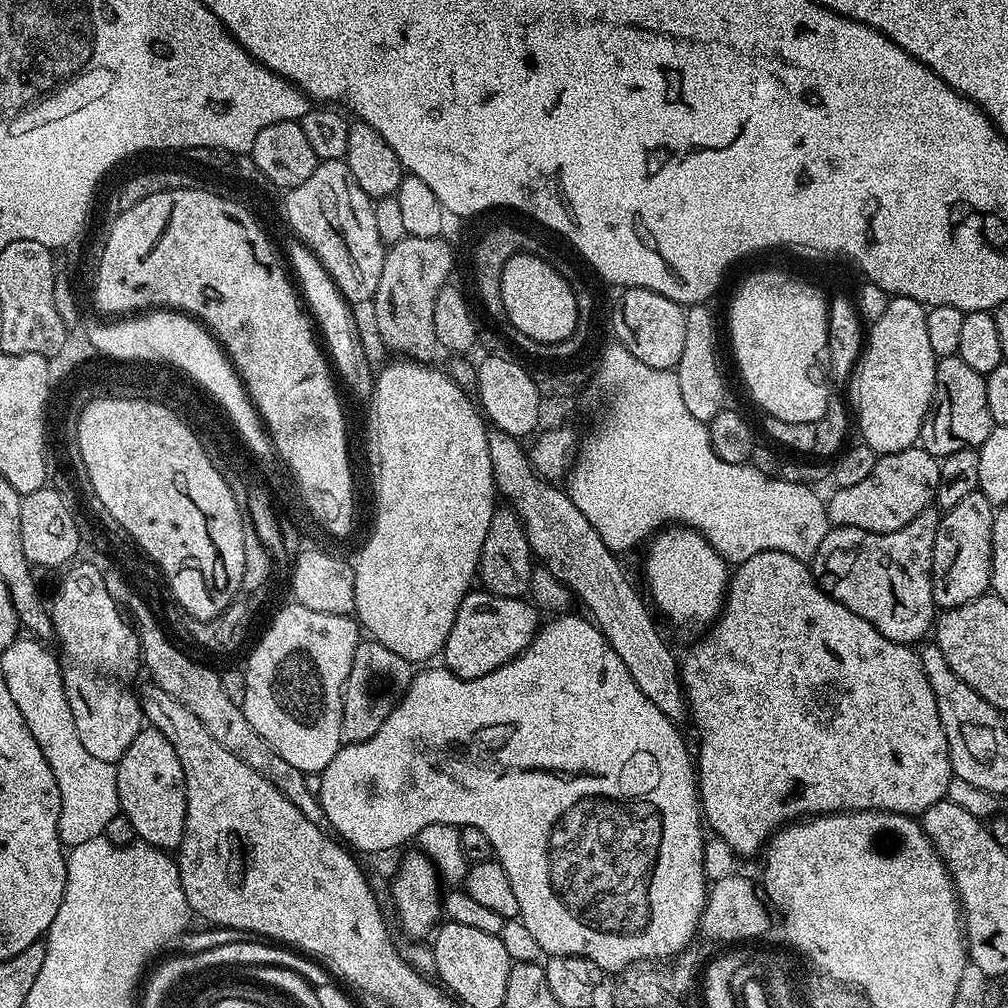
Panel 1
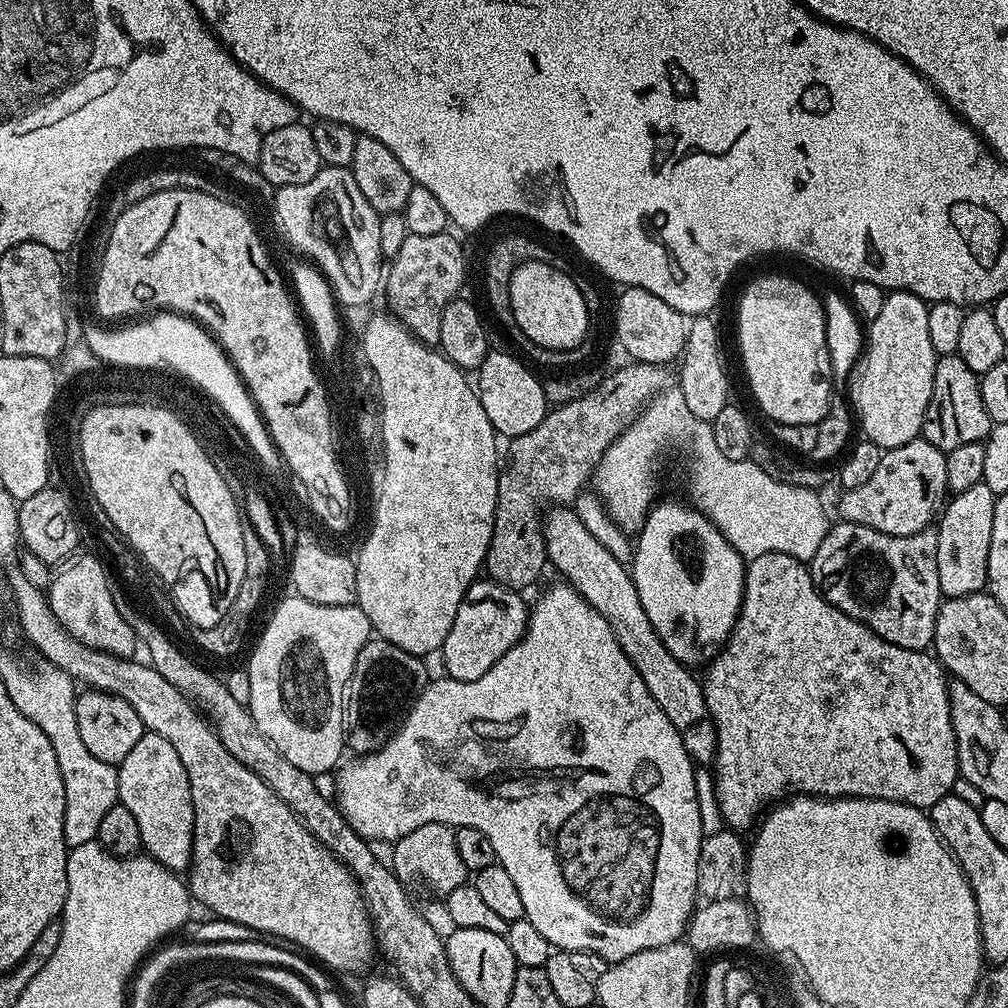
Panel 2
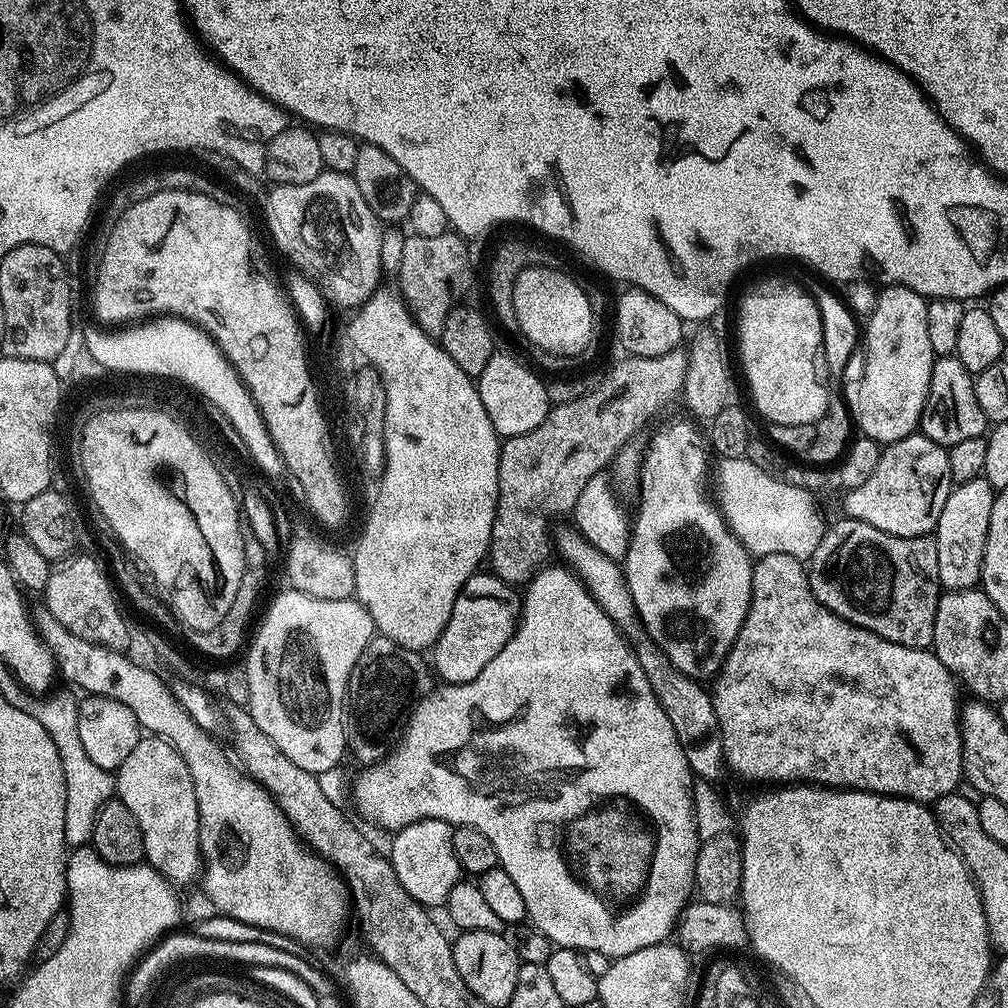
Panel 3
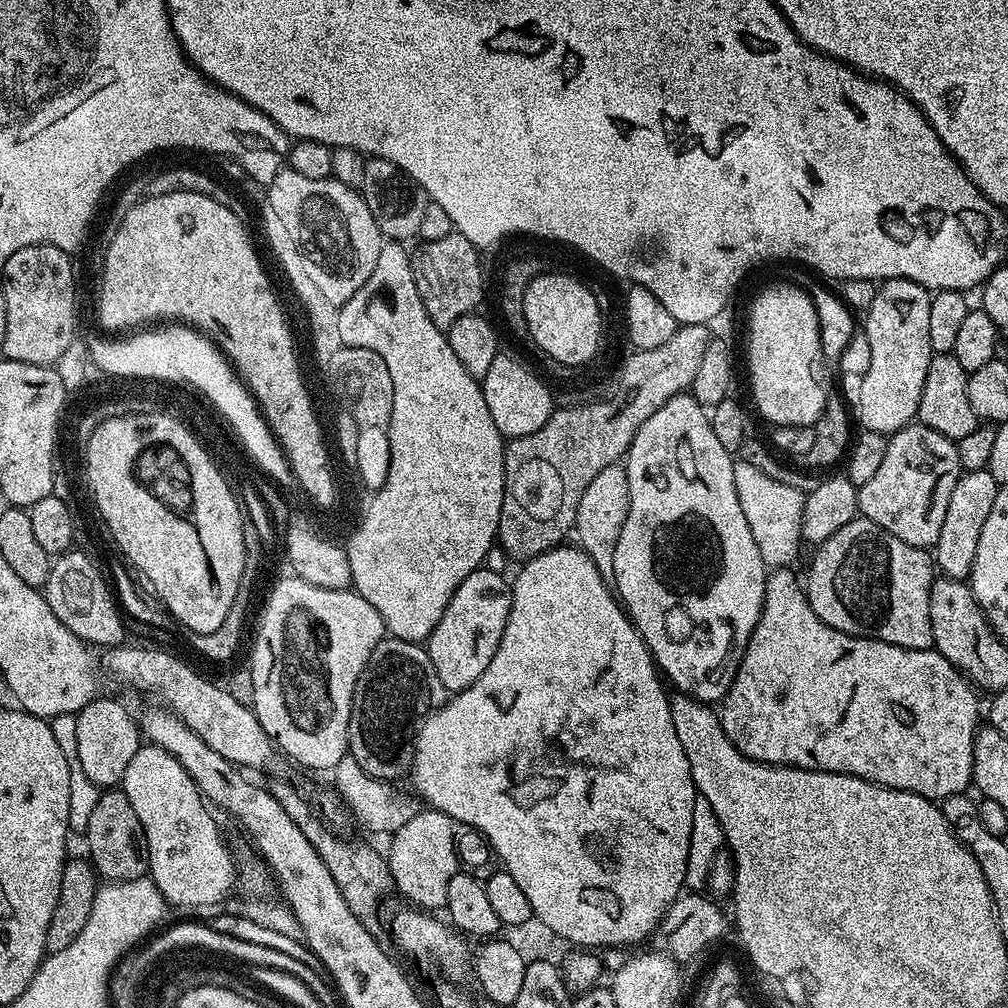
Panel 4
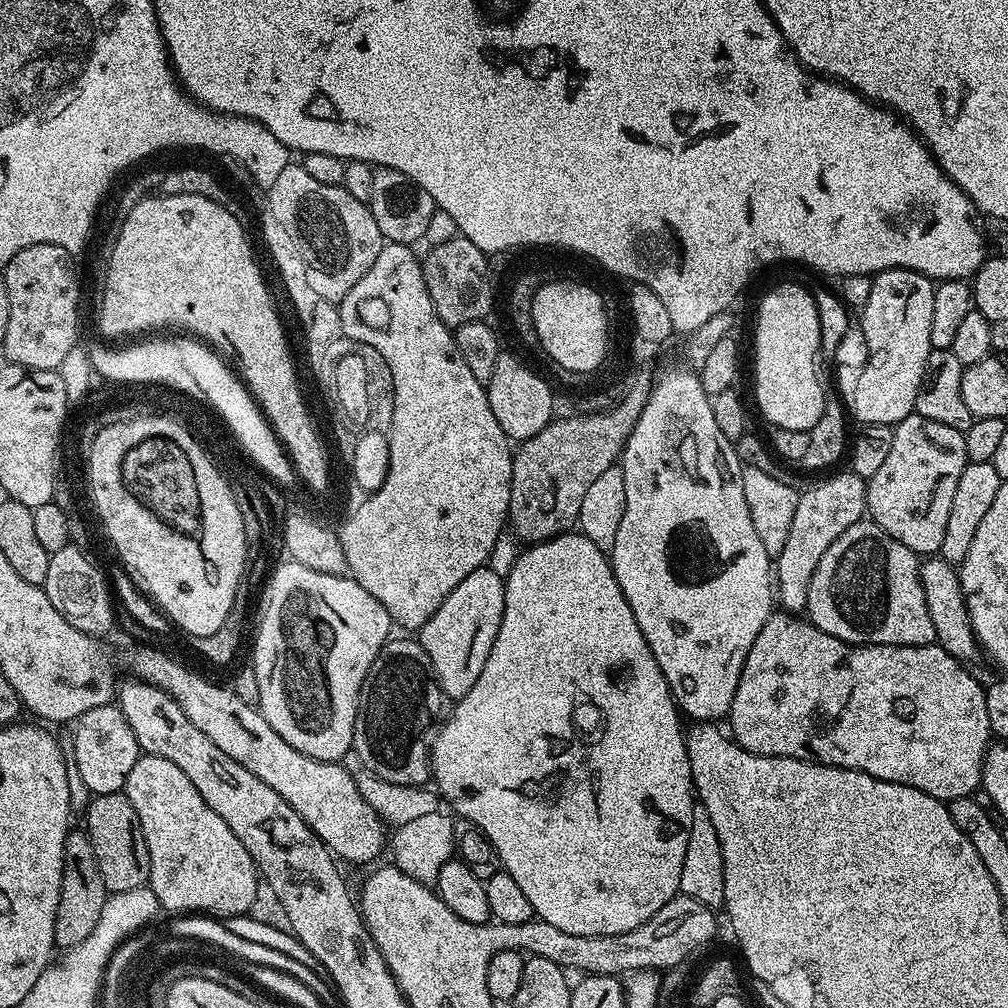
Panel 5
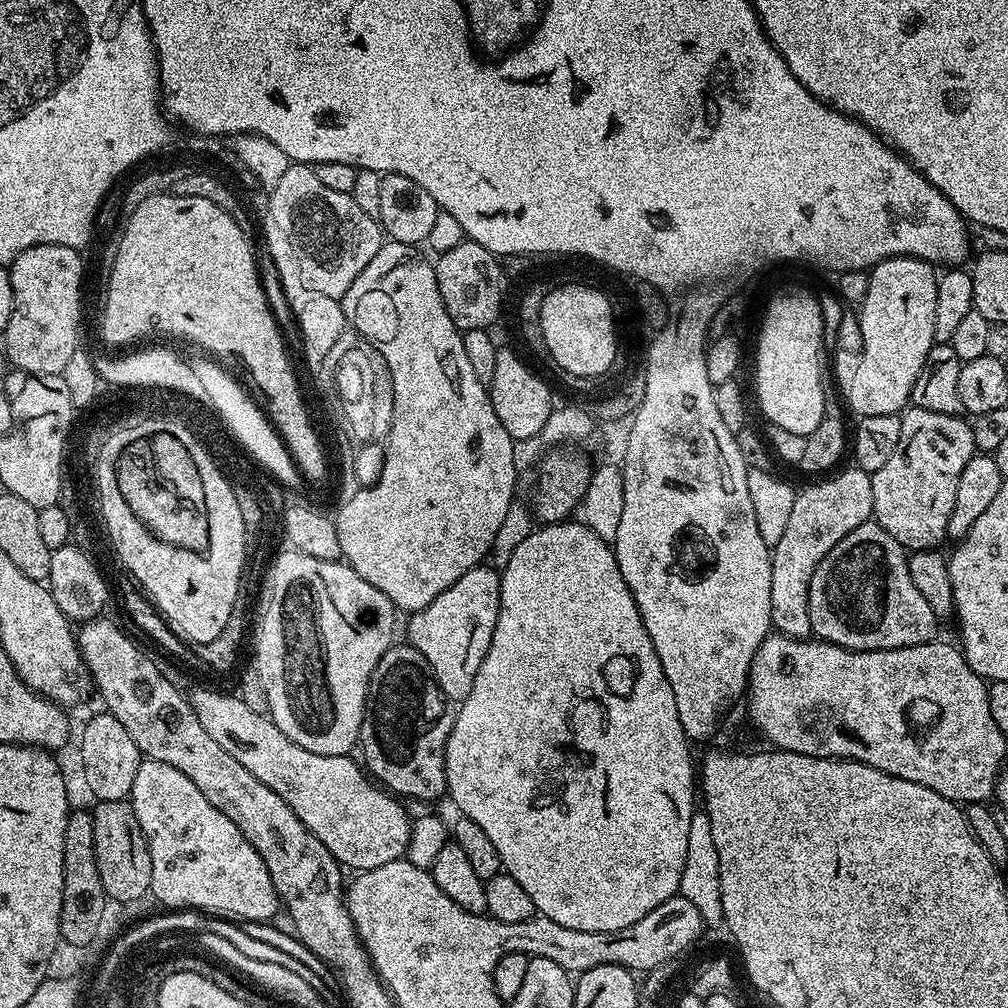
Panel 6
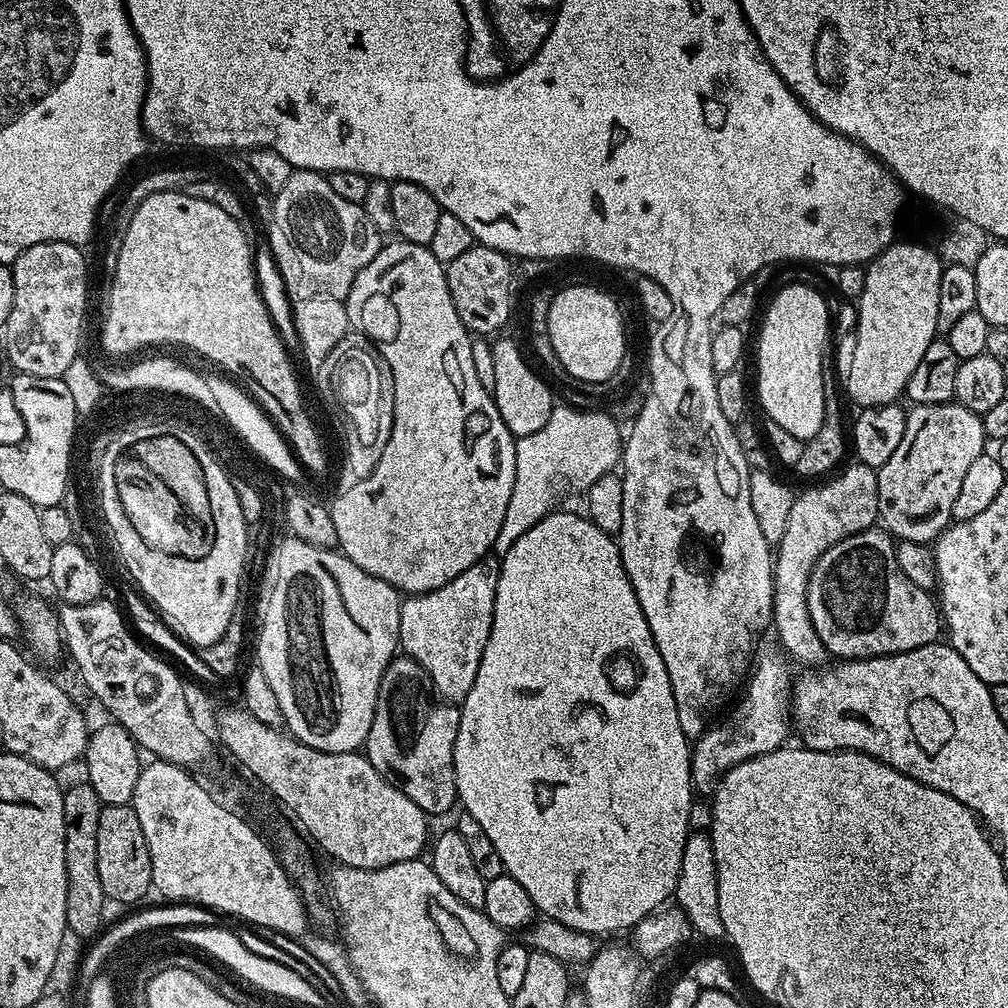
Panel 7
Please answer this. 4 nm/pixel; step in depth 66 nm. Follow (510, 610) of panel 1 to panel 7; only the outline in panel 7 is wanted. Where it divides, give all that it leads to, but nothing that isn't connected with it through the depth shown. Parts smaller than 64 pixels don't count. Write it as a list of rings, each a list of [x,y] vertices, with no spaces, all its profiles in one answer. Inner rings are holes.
[[[489,554],[474,562],[470,570],[462,570],[454,582],[446,582],[433,592],[421,592],[407,597],[400,605],[400,642],[403,655],[414,658],[426,670],[432,680],[433,689],[445,701],[462,702],[474,686],[478,666],[482,662],[482,650],[486,650],[486,638],[490,638],[490,626],[494,618],[494,594],[498,586],[500,560]]]

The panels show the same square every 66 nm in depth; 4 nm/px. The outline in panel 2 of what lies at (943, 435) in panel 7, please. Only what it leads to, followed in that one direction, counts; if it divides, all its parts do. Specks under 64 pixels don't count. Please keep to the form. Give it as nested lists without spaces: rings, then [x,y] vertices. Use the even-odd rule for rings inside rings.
[[[911,440],[897,448],[887,449],[881,455],[878,470],[874,470],[872,477],[862,482],[862,486],[854,486],[839,494],[836,508],[843,523],[870,526],[891,536],[918,534],[937,519],[949,495],[946,454],[928,440]]]

